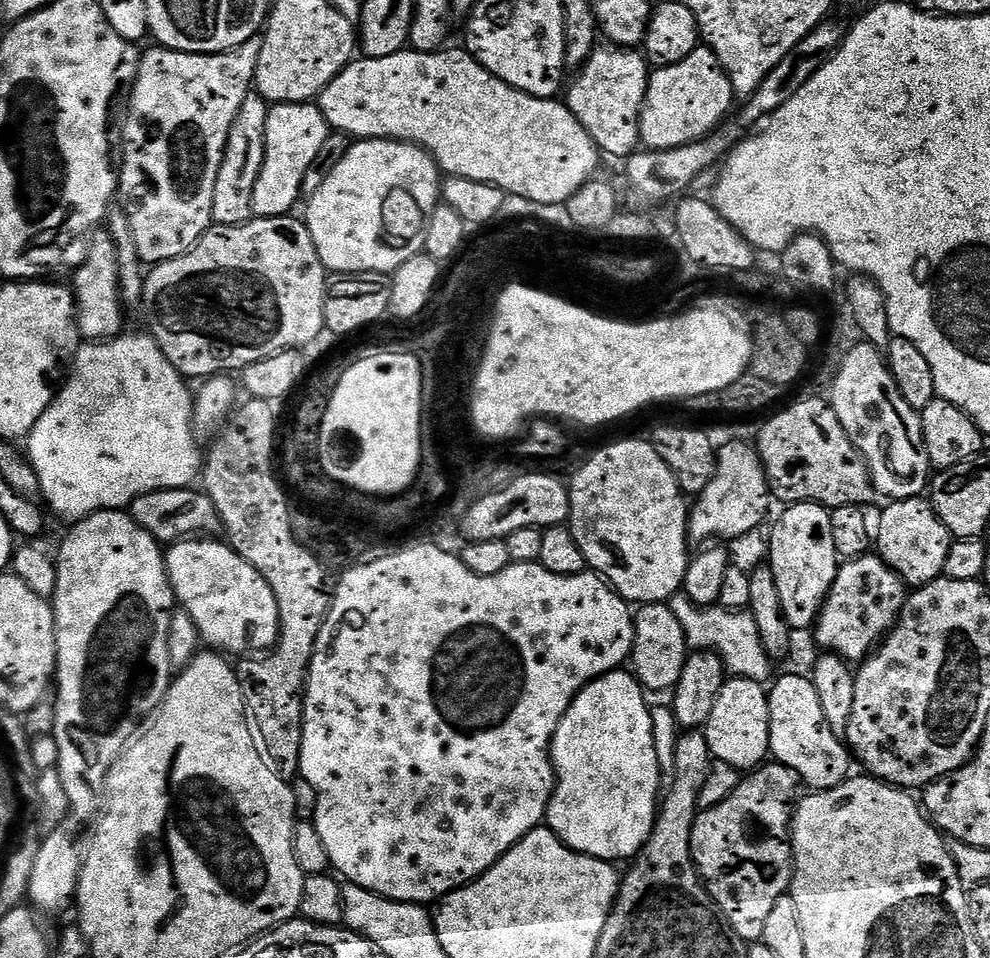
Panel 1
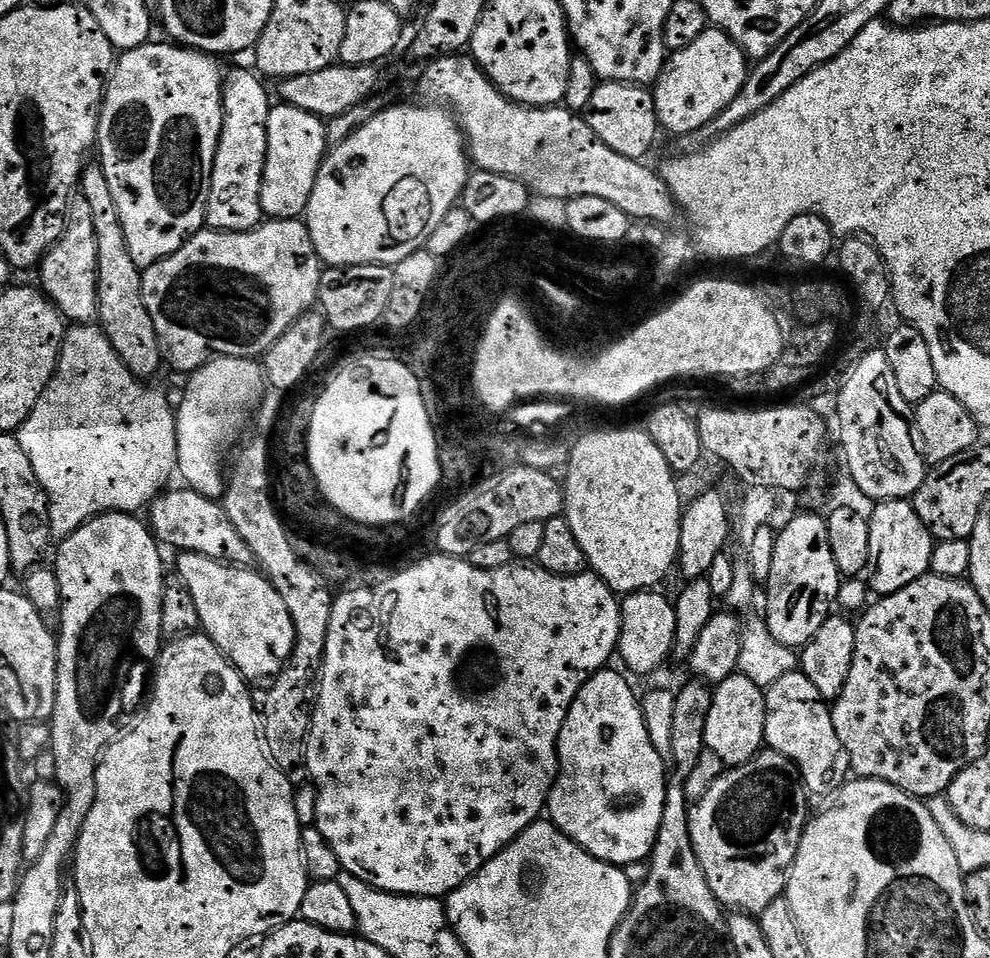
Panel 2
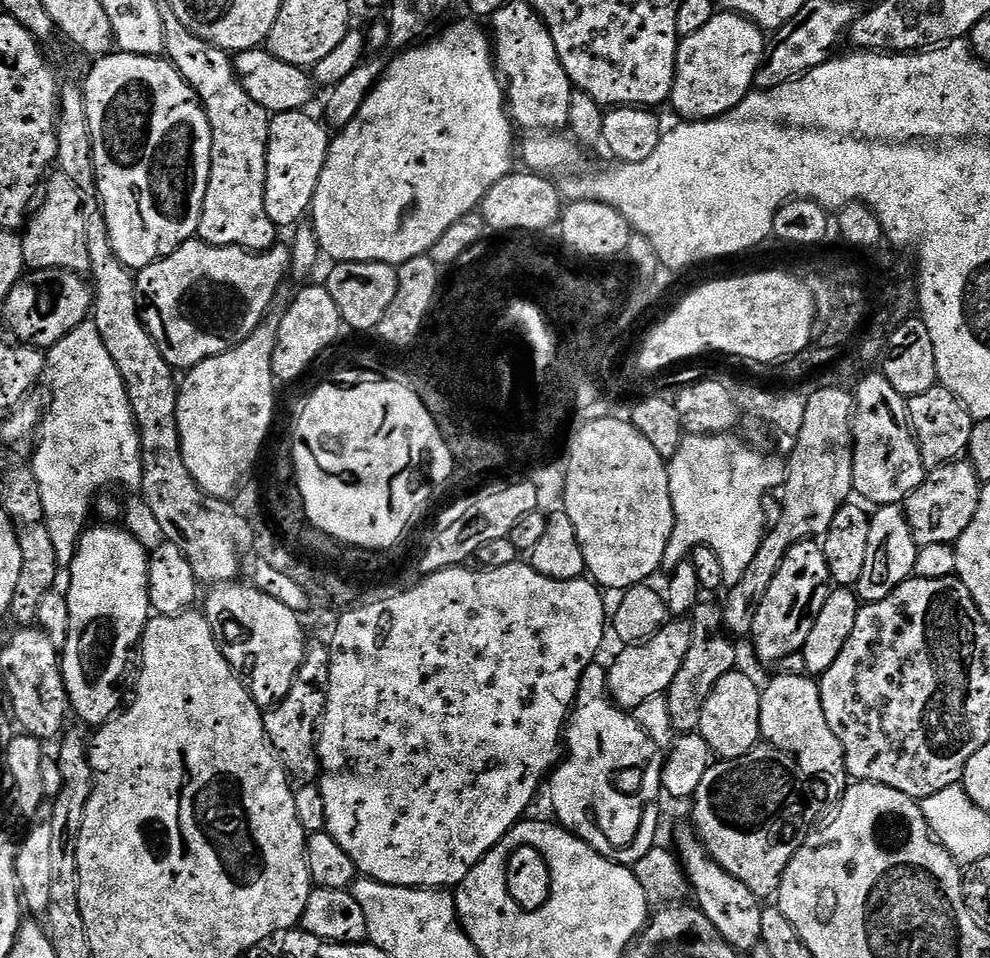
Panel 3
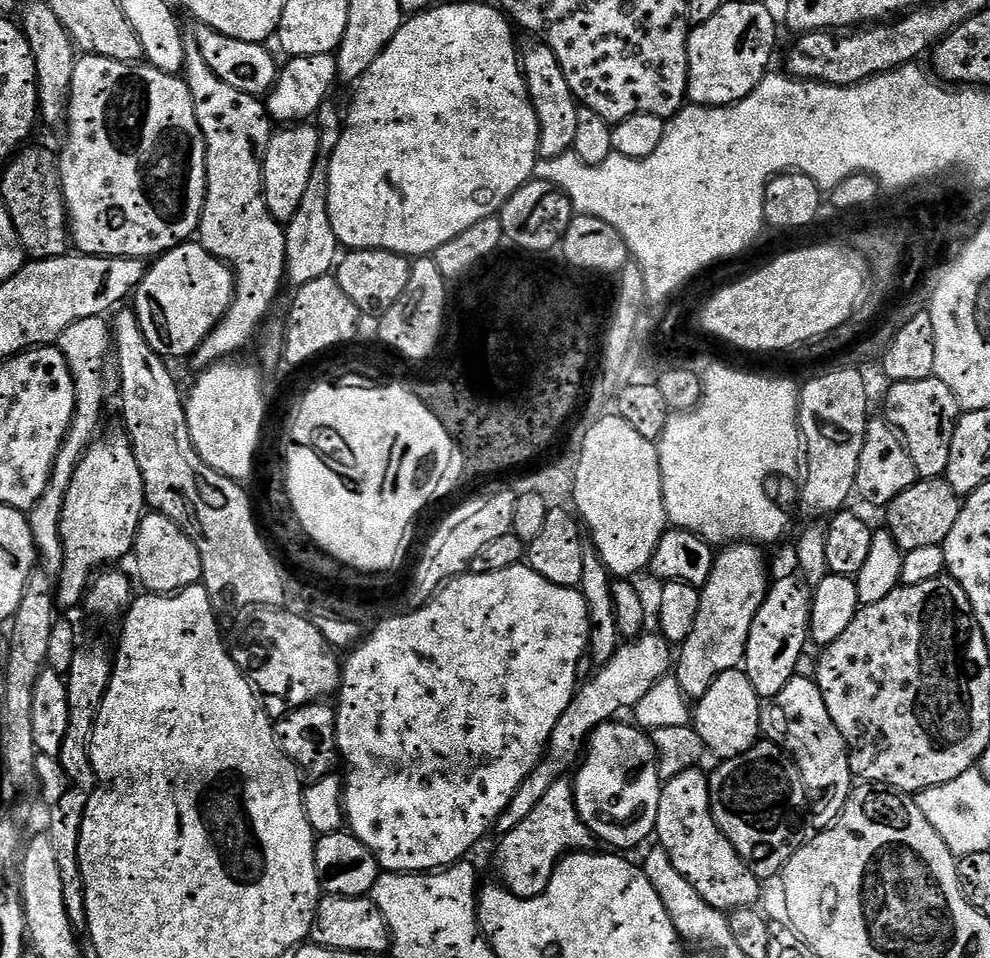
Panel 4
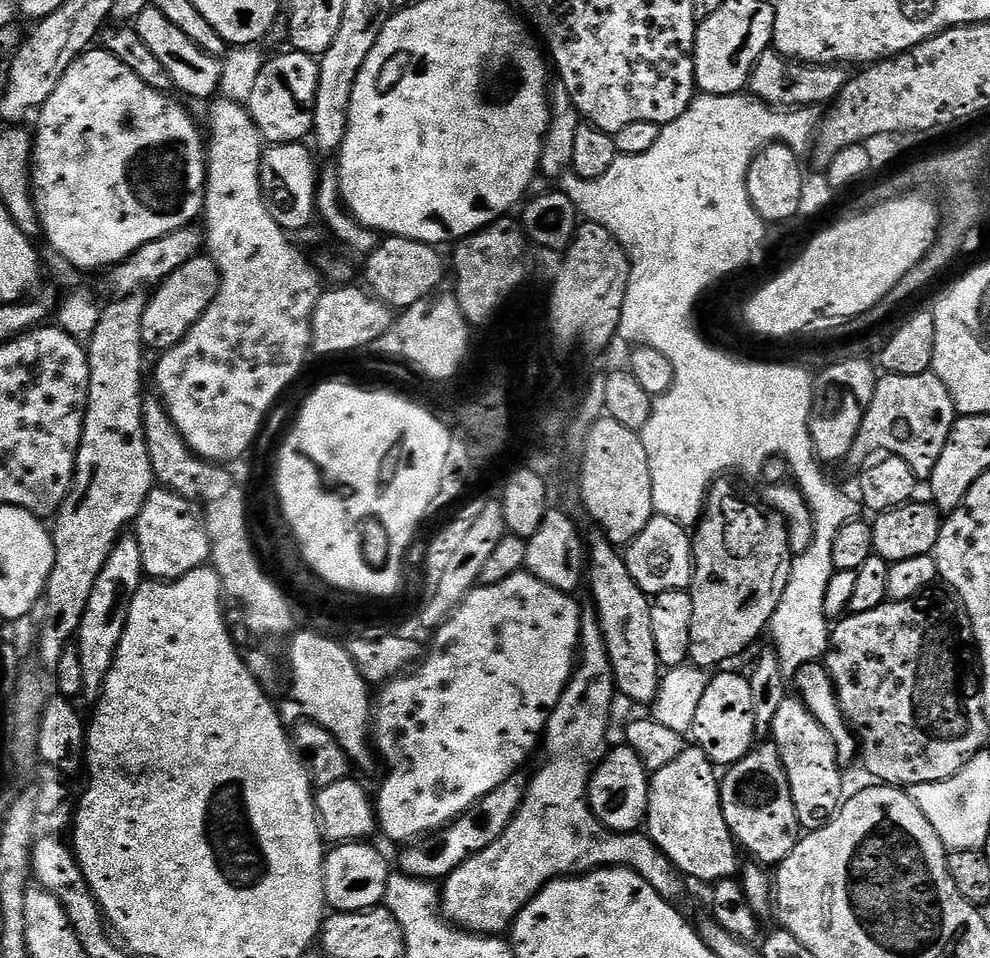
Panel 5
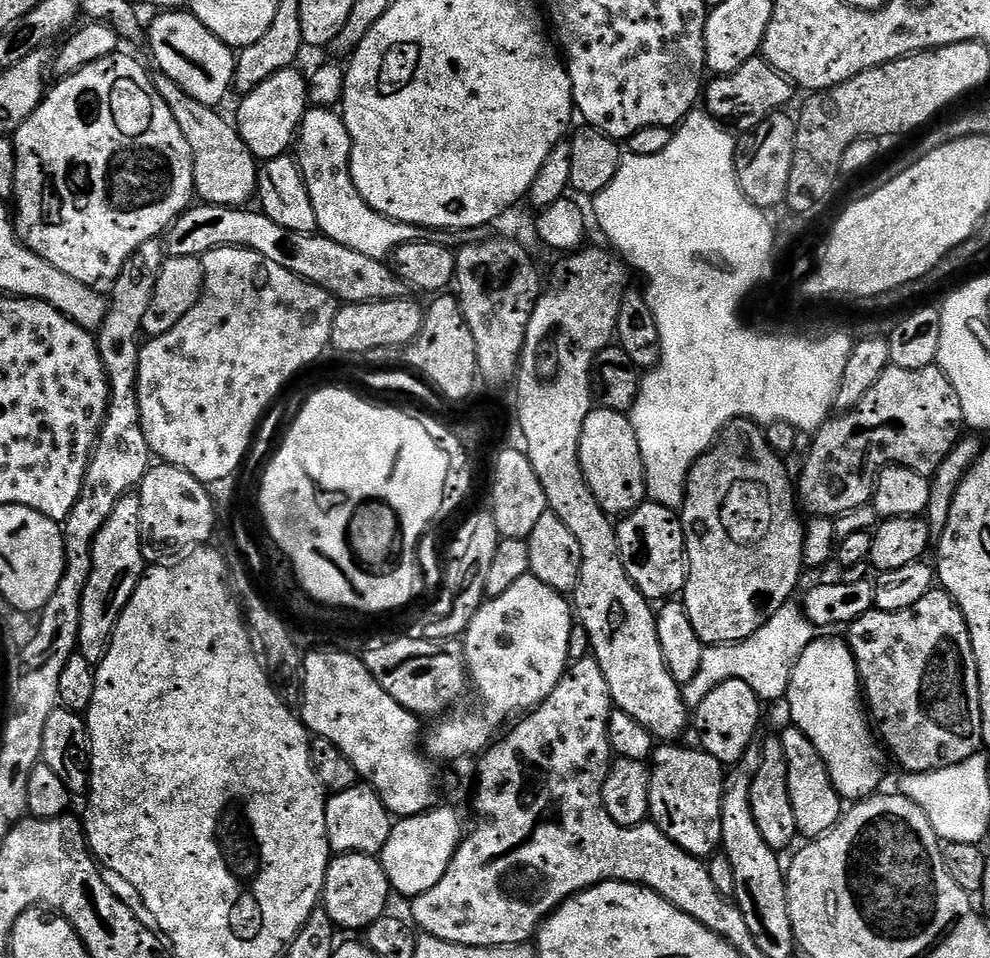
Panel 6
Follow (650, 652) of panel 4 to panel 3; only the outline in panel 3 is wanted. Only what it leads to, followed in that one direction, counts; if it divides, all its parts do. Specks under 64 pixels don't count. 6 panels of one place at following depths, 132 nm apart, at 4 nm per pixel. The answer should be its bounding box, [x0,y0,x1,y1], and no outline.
[608,618,691,710]

